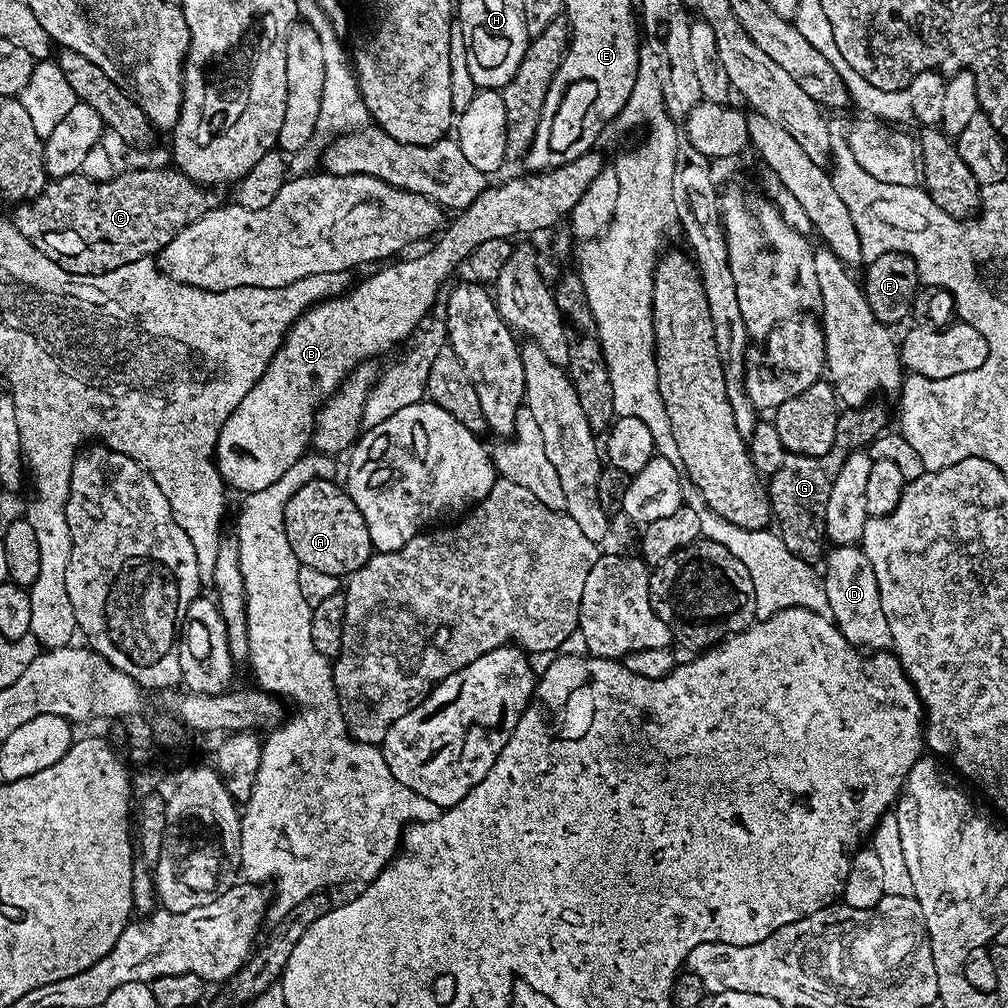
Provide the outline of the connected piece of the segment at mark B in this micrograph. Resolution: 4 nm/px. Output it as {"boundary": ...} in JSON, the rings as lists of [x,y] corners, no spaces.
{"boundary":[[[593,150],[582,154],[574,162],[566,162],[557,168],[551,168],[548,172],[537,172],[535,174],[523,174],[524,176],[516,176],[513,180],[508,180],[505,184],[496,184],[485,187],[482,194],[478,194],[478,198],[474,198],[474,202],[470,202],[470,206],[459,209],[455,213],[456,216],[450,223],[435,237],[434,247],[429,252],[424,252],[421,256],[412,256],[409,260],[397,259],[395,262],[385,263],[383,266],[377,267],[373,276],[368,276],[360,285],[353,287],[351,290],[333,296],[331,300],[321,300],[315,304],[313,308],[309,308],[307,312],[303,312],[296,321],[292,323],[288,333],[284,336],[284,341],[280,349],[274,354],[274,358],[266,366],[266,370],[262,374],[262,378],[250,390],[250,394],[246,394],[246,398],[242,398],[242,402],[238,402],[238,406],[230,414],[230,418],[226,418],[226,422],[222,426],[222,430],[218,434],[218,442],[216,443],[216,468],[220,472],[220,477],[224,479],[225,485],[229,489],[237,488],[240,492],[251,494],[258,490],[266,490],[266,486],[270,486],[270,482],[278,482],[278,478],[282,478],[282,474],[286,474],[286,470],[290,470],[290,466],[294,466],[309,451],[312,444],[312,433],[316,427],[316,413],[323,405],[324,401],[329,399],[340,389],[344,382],[344,377],[352,371],[358,364],[371,361],[372,356],[380,356],[383,352],[391,350],[395,344],[400,344],[404,339],[407,341],[421,327],[416,321],[416,268],[440,268],[440,252],[453,252],[460,262],[467,261],[468,256],[474,250],[474,246],[478,246],[481,242],[486,242],[486,238],[516,238],[519,232],[544,232],[547,228],[555,229],[559,220],[567,221],[572,215],[574,206],[578,206],[578,200],[582,198],[582,194],[586,194],[586,190],[590,186],[590,182],[594,182],[594,178],[598,178],[598,174],[606,167],[606,160],[599,156],[599,151]]]}

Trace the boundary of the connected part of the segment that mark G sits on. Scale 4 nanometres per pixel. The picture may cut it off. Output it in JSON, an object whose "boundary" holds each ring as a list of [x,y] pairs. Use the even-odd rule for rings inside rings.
{"boundary":[[[869,402],[863,408],[844,408],[837,415],[834,446],[830,446],[826,454],[785,455],[778,470],[767,477],[766,487],[778,535],[786,542],[786,550],[790,550],[807,564],[816,566],[825,559],[826,502],[830,502],[830,489],[834,487],[834,478],[838,478],[838,470],[842,470],[842,462],[846,462],[851,452],[871,444],[887,429],[884,427],[888,424],[888,412],[882,405],[876,403],[880,402]]]}

